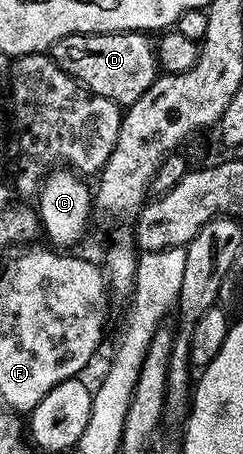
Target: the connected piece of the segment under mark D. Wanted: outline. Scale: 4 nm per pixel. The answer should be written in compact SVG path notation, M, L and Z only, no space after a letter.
M146 33L70 34L57 40L49 53L66 74L78 78L92 94L105 96L126 108L135 102L157 77L157 50Z

